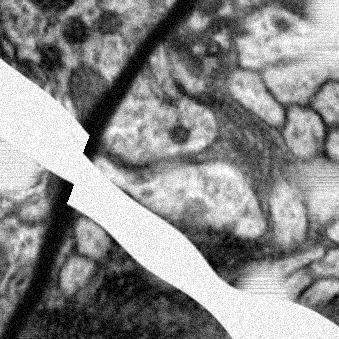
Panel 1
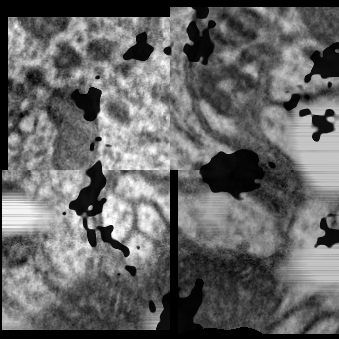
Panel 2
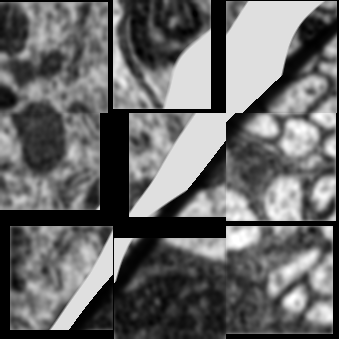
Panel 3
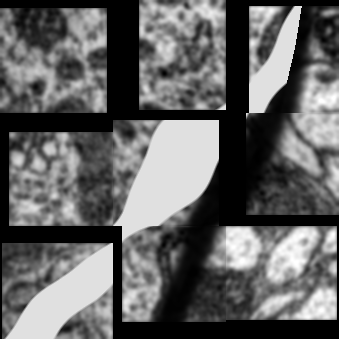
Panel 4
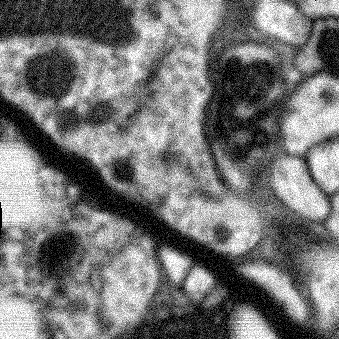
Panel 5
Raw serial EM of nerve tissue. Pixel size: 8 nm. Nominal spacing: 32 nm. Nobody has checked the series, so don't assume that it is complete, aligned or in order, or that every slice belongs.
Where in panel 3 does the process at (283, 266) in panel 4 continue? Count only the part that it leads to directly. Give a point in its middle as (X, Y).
(284, 198)

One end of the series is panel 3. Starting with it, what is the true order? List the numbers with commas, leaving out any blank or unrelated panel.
3, 5, 1, 2, 4

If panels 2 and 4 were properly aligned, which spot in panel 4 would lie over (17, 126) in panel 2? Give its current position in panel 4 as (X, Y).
(41, 150)

